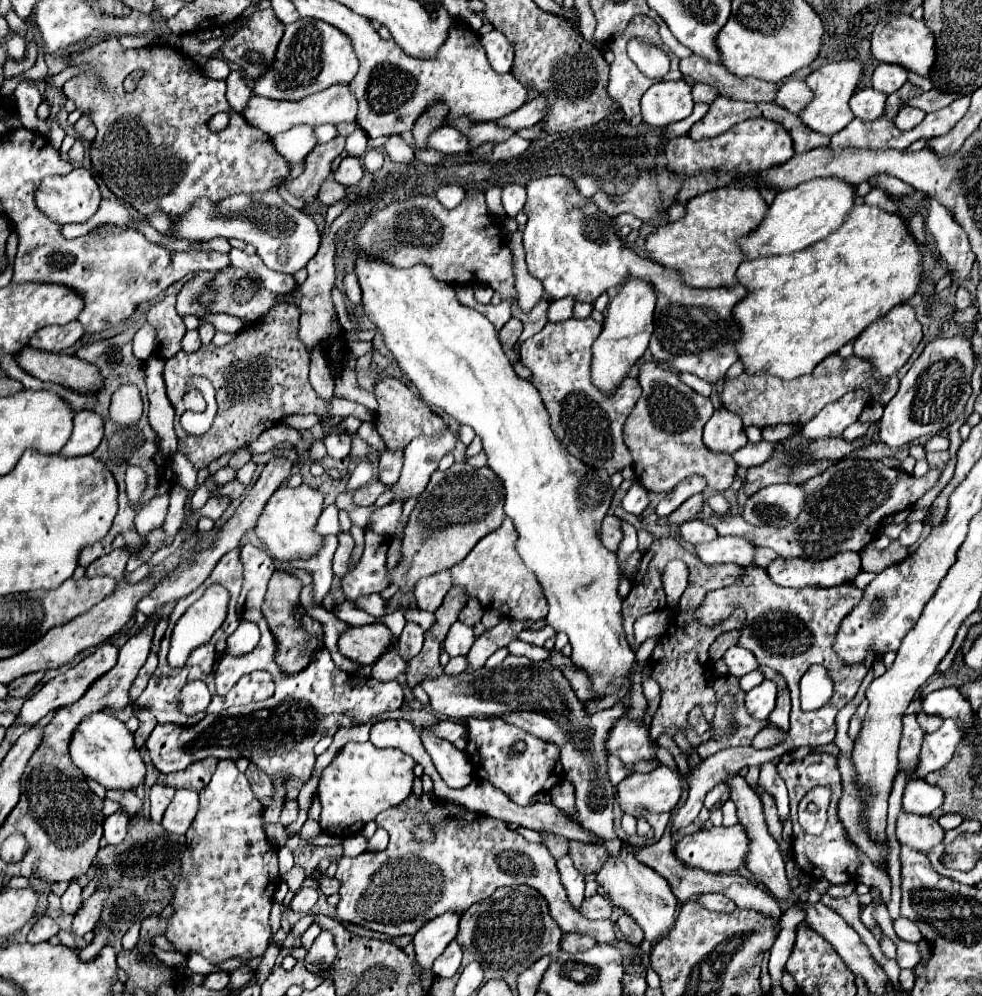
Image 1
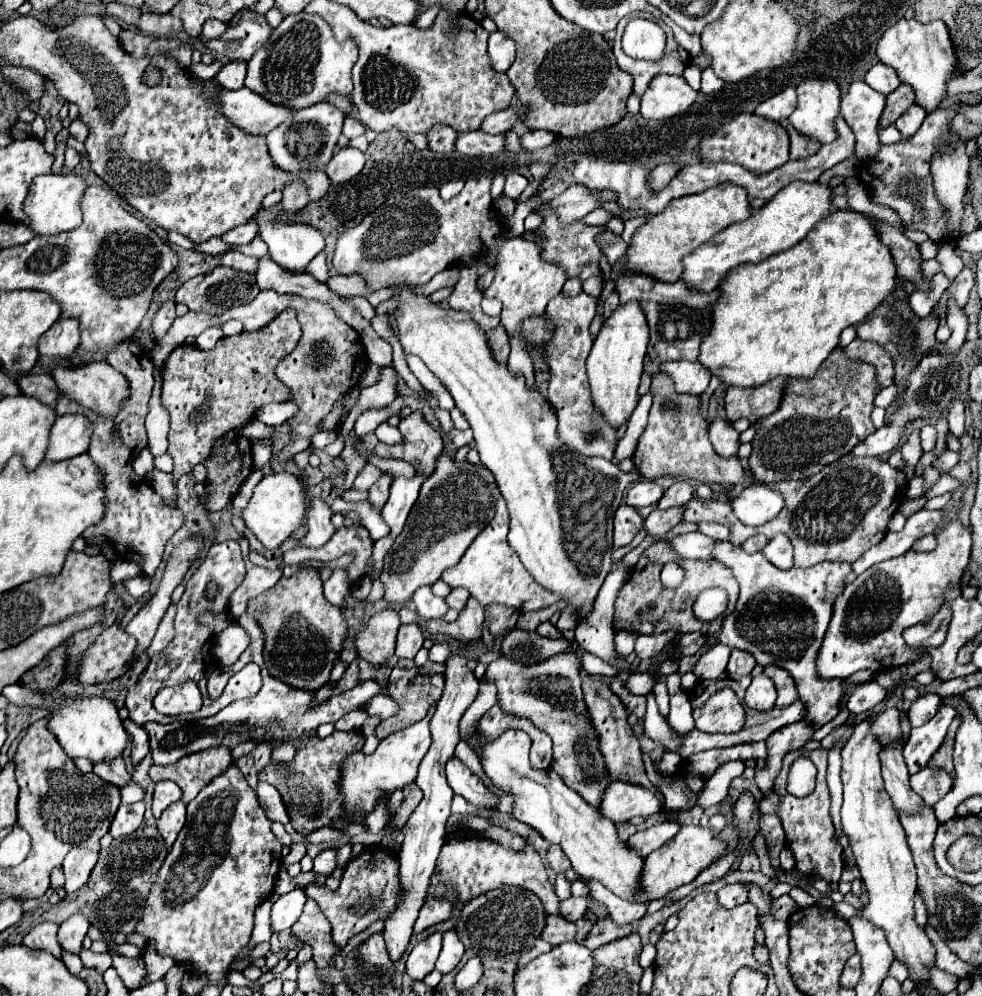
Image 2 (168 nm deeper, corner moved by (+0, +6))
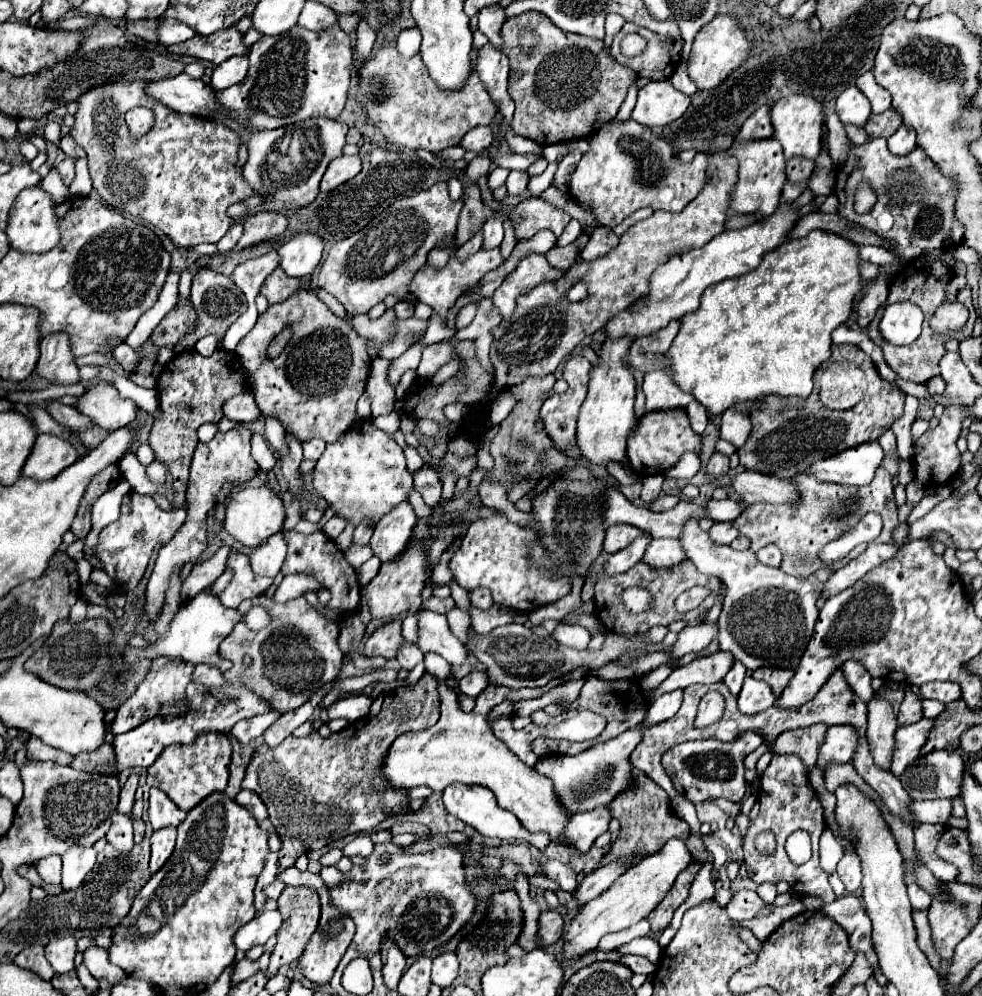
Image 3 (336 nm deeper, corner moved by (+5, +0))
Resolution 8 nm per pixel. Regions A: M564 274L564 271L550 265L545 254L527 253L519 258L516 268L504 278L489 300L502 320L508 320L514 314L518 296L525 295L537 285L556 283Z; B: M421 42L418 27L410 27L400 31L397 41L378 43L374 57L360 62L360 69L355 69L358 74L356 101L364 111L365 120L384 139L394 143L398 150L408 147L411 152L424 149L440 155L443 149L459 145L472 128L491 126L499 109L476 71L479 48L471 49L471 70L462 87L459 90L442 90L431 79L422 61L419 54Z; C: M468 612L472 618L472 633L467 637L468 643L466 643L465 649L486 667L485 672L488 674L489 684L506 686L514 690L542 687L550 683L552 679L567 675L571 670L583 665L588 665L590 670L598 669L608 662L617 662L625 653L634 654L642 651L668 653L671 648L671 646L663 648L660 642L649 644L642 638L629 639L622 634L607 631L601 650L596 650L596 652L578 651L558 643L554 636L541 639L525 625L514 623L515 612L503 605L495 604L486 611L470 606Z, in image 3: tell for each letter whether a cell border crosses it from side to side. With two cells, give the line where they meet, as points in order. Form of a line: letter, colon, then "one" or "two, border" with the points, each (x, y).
A: one
B: two, border (397, 41), (397, 50), (404, 56), (408, 57), (416, 53), (418, 54)
C: two, border (513, 622), (497, 626), (483, 634), (472, 629)

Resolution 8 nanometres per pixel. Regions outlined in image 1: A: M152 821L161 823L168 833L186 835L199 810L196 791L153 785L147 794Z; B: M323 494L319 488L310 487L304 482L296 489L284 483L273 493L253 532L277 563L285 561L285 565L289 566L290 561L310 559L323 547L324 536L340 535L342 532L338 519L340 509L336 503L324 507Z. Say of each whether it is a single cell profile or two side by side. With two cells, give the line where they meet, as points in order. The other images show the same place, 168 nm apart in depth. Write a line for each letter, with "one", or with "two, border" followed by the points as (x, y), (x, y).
A: two, border (176, 789), (162, 814), (160, 822)
B: two, border (324, 507), (314, 527), (323, 536)

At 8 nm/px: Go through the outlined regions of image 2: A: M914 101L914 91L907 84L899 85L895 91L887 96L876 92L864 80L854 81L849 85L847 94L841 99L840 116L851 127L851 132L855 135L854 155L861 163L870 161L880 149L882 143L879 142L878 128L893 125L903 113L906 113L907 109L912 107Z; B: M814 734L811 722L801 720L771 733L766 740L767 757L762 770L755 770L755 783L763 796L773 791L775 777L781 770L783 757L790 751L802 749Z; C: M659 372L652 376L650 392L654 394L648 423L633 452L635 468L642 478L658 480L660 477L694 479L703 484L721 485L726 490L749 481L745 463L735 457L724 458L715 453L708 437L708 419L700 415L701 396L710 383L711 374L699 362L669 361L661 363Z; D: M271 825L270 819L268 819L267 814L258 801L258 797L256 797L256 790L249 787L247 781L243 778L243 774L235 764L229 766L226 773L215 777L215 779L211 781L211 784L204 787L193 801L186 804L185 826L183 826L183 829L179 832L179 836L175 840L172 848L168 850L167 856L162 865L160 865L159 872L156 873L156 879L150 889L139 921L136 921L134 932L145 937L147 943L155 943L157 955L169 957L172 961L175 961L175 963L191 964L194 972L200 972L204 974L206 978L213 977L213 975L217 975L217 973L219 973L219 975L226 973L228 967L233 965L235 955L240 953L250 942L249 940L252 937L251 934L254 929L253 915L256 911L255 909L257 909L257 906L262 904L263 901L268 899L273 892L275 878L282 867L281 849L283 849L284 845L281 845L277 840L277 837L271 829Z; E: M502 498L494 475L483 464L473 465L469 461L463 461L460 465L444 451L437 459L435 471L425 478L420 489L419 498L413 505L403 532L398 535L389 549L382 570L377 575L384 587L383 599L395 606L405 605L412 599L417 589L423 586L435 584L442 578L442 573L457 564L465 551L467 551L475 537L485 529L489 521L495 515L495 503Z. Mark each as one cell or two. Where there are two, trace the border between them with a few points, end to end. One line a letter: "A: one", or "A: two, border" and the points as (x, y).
A: two, border (886, 96), (884, 107), (878, 119), (878, 127)
B: one
C: two, border (659, 372), (662, 372), (671, 381), (677, 392), (698, 396)
D: one
E: one

